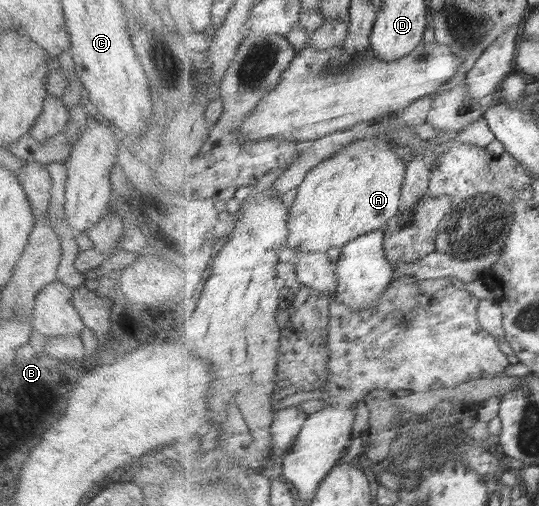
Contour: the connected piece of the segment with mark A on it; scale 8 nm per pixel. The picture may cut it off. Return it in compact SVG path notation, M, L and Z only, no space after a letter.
M361 139L307 173L304 181L298 186L297 196L290 207L288 248L298 248L300 252L341 249L353 240L382 229L399 214L408 162L391 152L390 144L389 139Z

